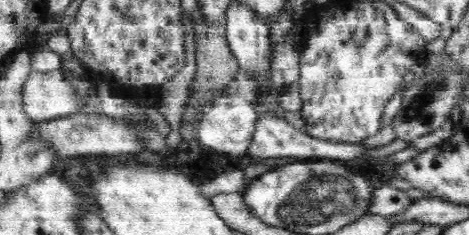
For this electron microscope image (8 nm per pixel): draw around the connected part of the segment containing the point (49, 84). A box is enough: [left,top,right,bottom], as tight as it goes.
[22,69,83,121]

